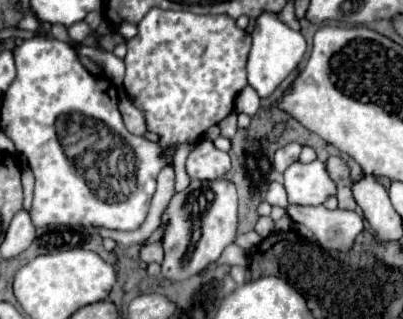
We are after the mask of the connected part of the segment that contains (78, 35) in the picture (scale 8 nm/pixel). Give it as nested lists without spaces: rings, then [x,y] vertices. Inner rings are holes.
[[[83,21],[83,23],[73,23],[73,25],[69,27],[69,37],[71,37],[71,41],[73,41],[73,43],[83,43],[85,31],[89,33],[89,25],[87,25],[85,21]]]

